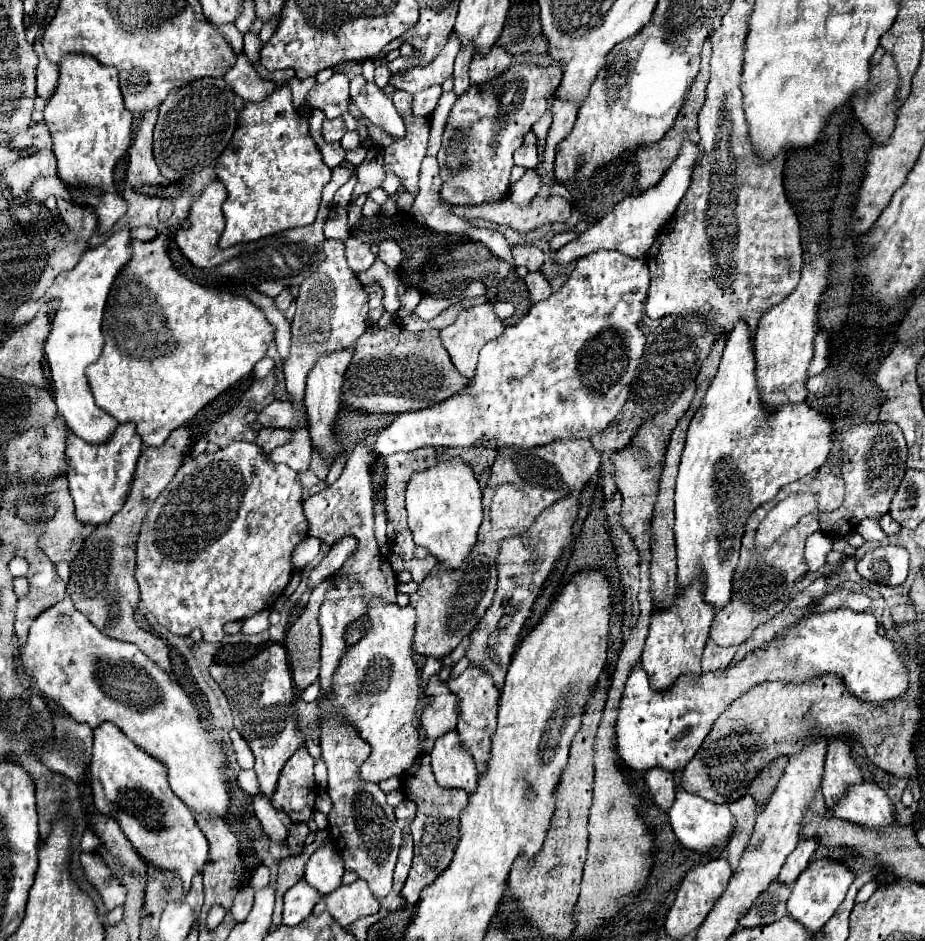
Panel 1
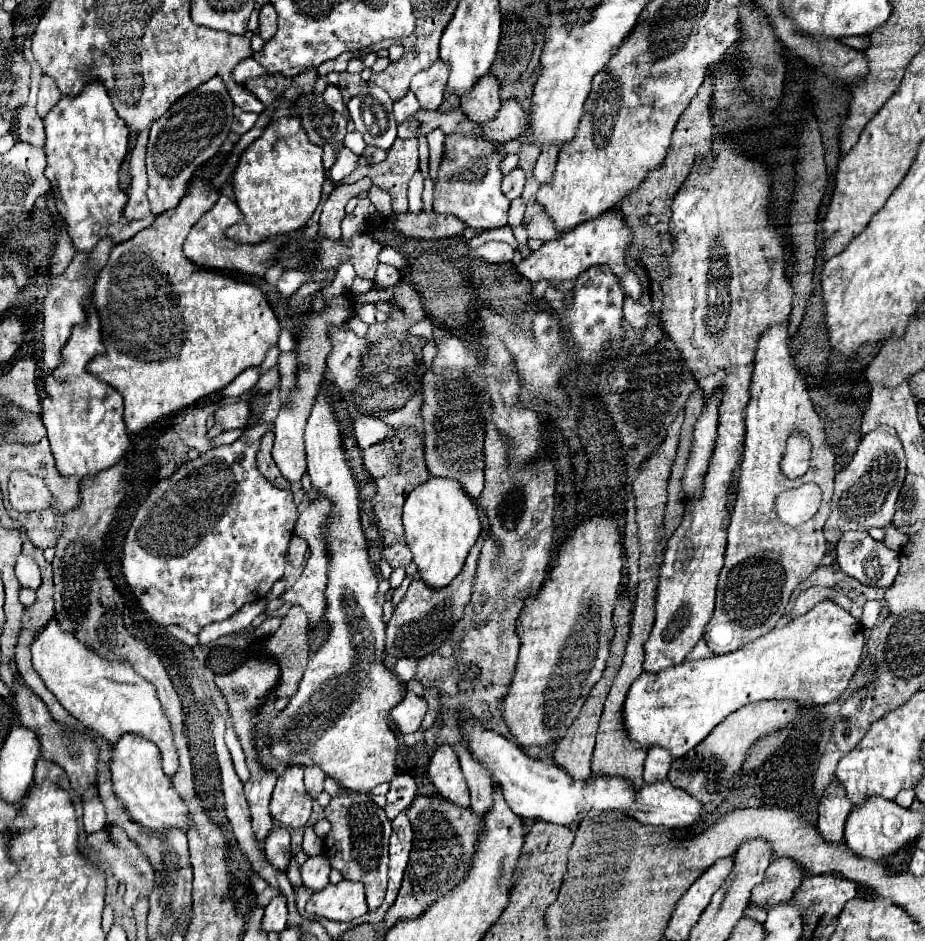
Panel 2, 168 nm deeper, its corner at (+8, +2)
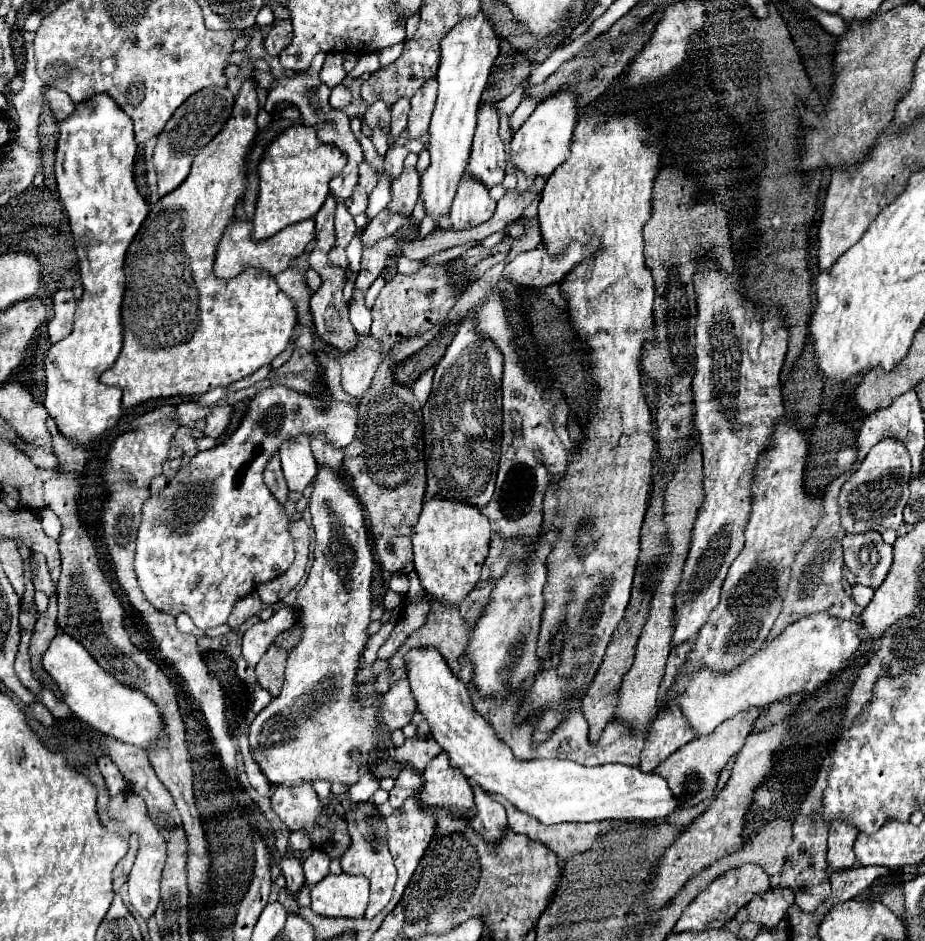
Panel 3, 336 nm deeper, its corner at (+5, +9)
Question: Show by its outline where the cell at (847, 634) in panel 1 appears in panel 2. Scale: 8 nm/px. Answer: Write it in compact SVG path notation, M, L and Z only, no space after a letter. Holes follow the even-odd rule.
M824 601L816 605L810 613L792 619L784 627L774 627L764 637L744 645L742 649L716 655L700 661L686 661L674 667L668 667L658 673L642 673L630 687L626 703L624 703L624 727L632 741L640 745L660 745L672 753L674 759L684 757L690 749L694 749L708 733L724 721L736 709L768 699L788 699L798 703L800 707L826 705L836 701L850 685L852 677L860 667L860 657L864 649L864 633L860 623L844 609L834 605L832 601Z

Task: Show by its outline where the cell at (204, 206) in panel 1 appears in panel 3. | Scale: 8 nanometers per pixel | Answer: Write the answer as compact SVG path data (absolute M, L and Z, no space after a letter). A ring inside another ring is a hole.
M231 218L231 222L227 224L219 246L217 246L217 254L215 254L215 264L213 264L213 272L219 278L233 278L249 268L255 268L259 272L267 272L269 276L275 276L283 270L287 270L289 260L299 256L305 246L315 238L315 220L303 220L297 224L291 224L287 228L283 228L279 234L271 236L269 242L255 242L251 238L251 222L249 220L241 220L241 218Z

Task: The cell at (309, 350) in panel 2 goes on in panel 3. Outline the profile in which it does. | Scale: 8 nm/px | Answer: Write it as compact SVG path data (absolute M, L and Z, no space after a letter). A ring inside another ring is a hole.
M299 434L283 440L281 448L281 466L291 492L303 492L309 482L313 482L317 472L317 462L309 448L307 434Z

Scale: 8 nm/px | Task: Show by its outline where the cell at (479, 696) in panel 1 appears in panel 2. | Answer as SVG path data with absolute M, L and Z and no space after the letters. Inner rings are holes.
M464 743L458 745L458 757L460 757L464 779L470 789L470 809L478 815L484 815L492 807L490 777L488 777L488 773L484 773L484 767L472 759L472 755L468 753L468 747L464 747Z

